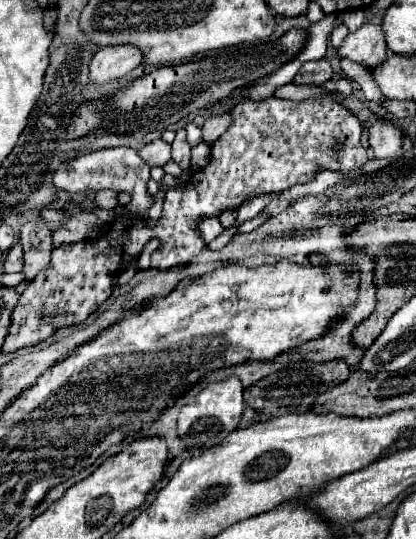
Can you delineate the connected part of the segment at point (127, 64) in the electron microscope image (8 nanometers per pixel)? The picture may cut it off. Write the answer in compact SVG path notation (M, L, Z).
M100 47L90 61L90 83L94 87L110 85L142 63L142 55L136 47Z

